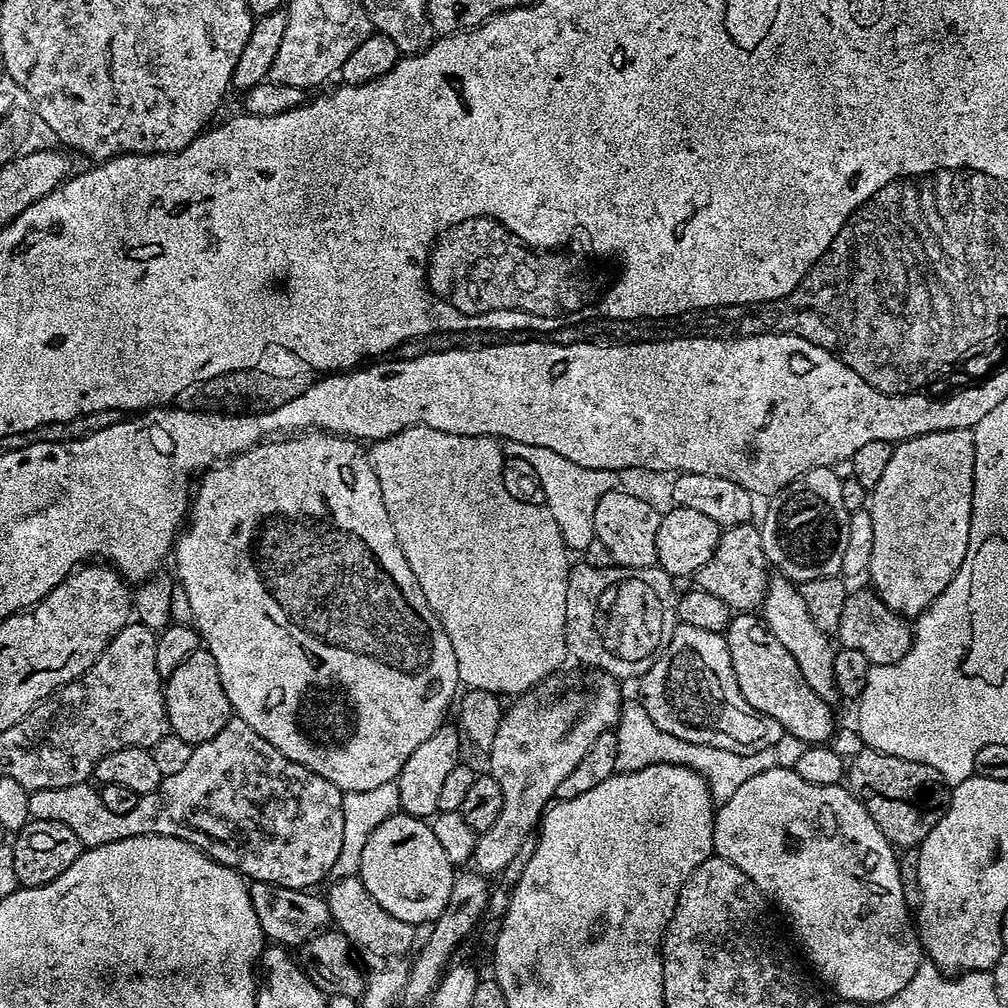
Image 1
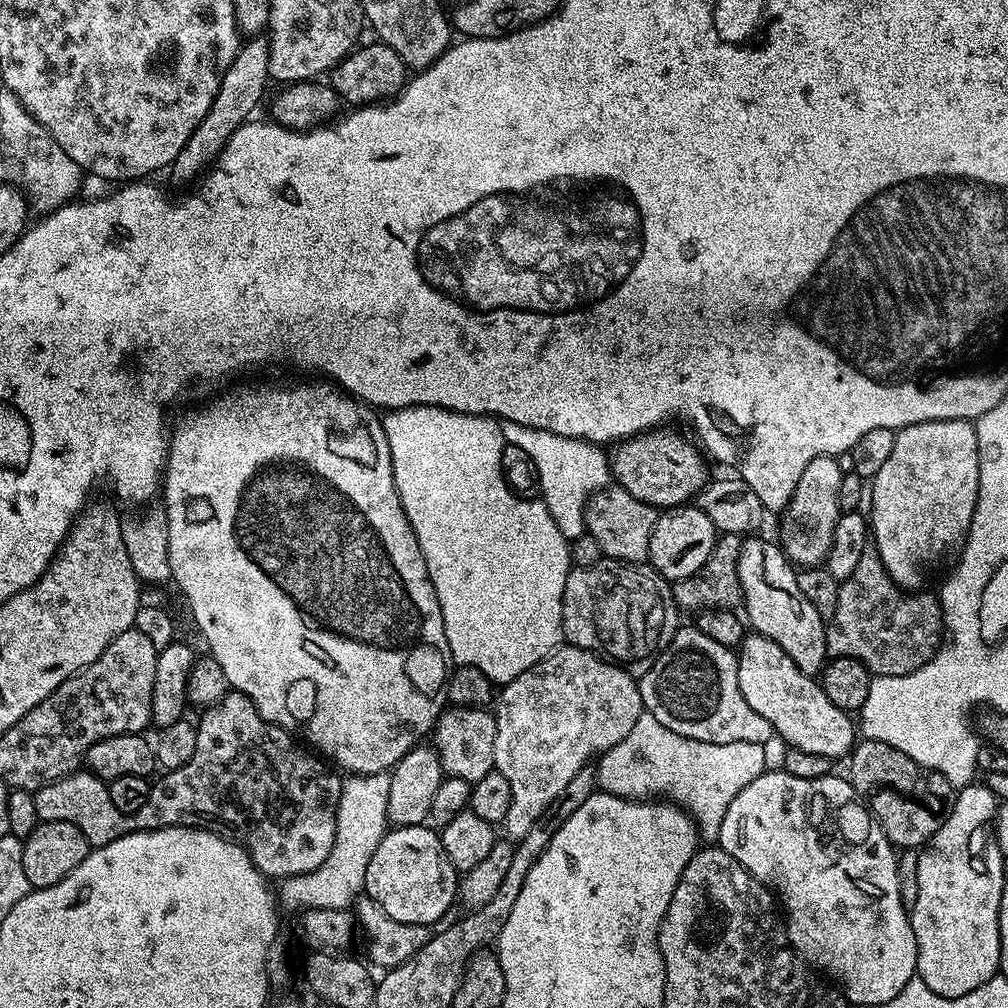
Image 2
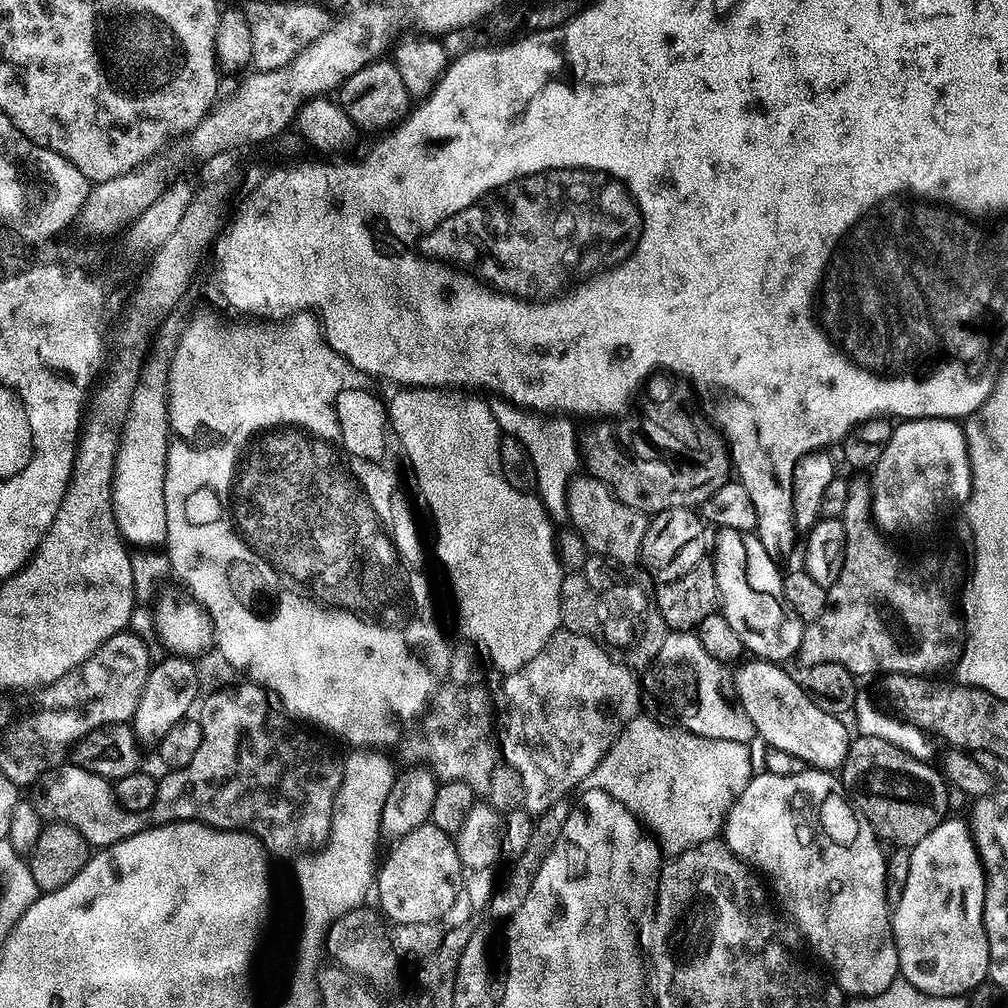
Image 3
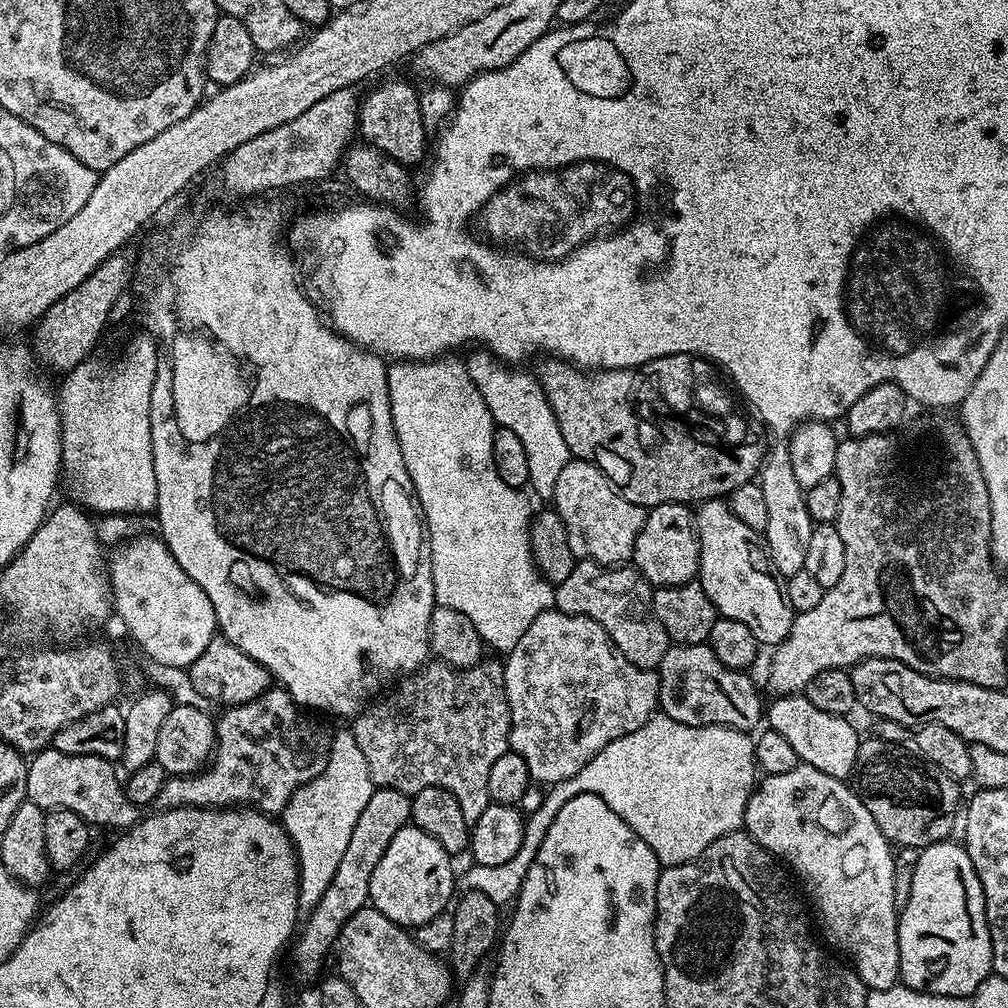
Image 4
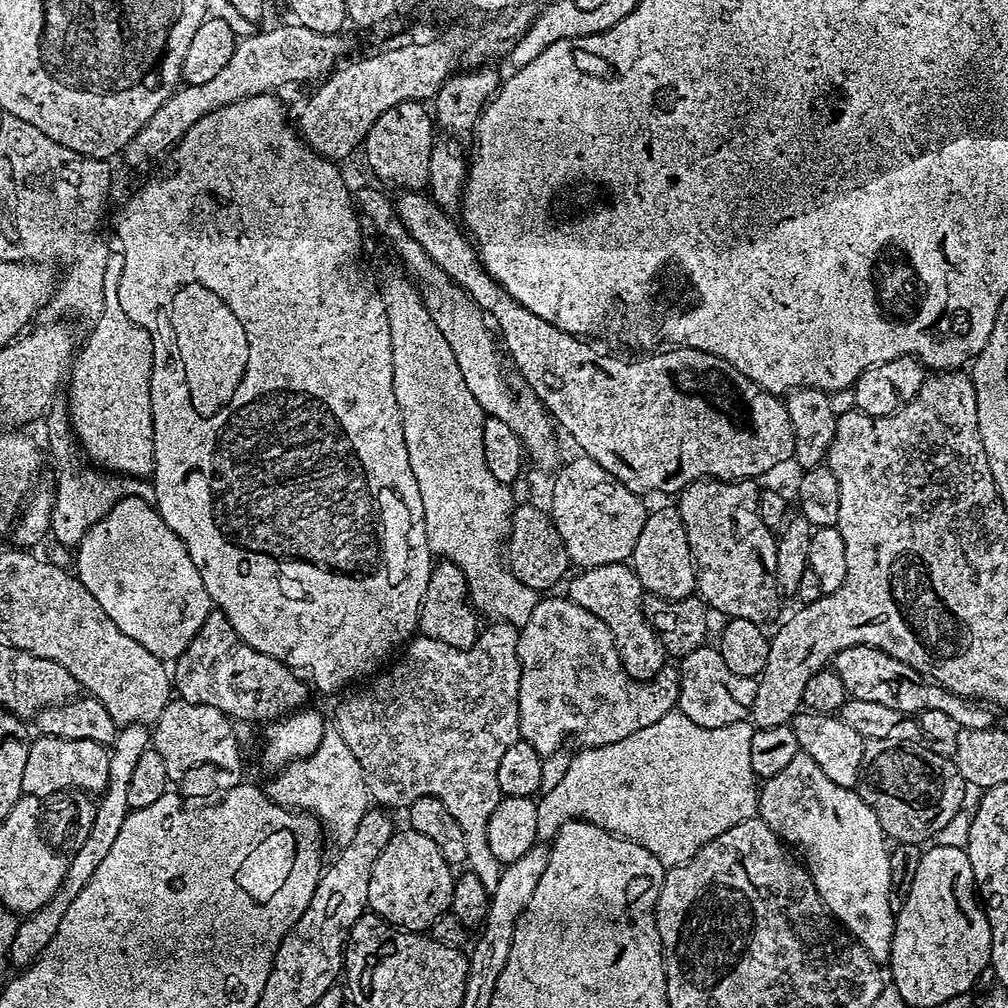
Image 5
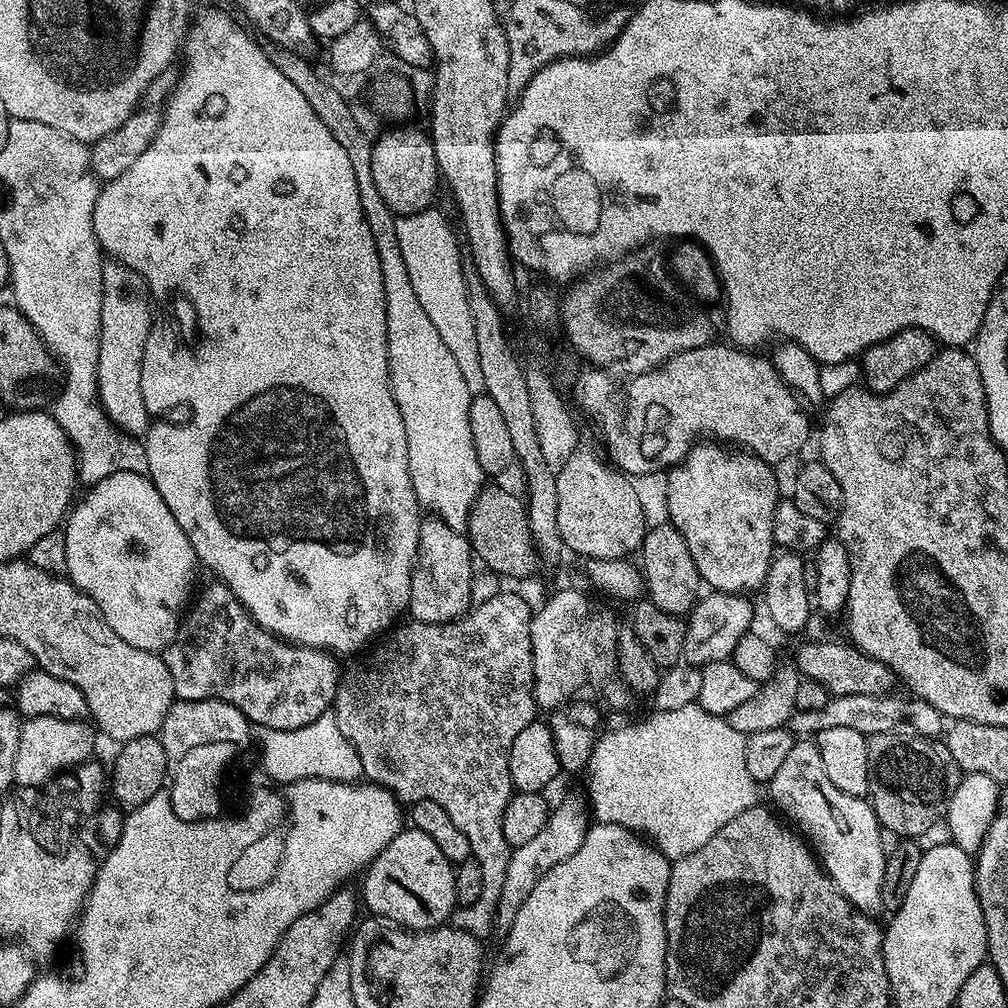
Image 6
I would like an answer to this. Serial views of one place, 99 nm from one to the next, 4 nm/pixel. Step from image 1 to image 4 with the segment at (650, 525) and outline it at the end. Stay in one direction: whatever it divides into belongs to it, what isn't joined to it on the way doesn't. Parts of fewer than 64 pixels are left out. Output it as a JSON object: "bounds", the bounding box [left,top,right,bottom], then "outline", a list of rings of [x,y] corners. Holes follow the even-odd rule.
{"bounds":[552,458,646,566],"outline":[[[575,458],[569,459],[566,466],[562,466],[562,474],[558,474],[558,486],[554,486],[554,494],[552,495],[554,501],[554,509],[561,516],[562,522],[565,523],[566,534],[569,536],[570,550],[573,552],[577,561],[593,560],[595,564],[607,564],[609,566],[620,566],[625,562],[632,560],[632,551],[636,545],[638,534],[644,525],[644,518],[646,515],[645,509],[639,508],[634,502],[630,502],[620,493],[619,488],[614,487],[606,478],[604,471],[590,460],[578,460]]]}

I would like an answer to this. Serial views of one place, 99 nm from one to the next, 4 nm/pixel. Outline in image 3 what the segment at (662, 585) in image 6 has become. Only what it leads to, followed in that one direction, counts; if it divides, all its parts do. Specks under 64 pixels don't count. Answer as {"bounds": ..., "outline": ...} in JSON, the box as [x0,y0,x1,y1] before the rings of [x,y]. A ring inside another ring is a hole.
{"bounds":[639,508,714,584],"outline":[[[671,508],[655,513],[648,521],[646,538],[642,538],[639,563],[653,581],[665,584],[682,574],[690,574],[698,562],[709,555],[714,544],[714,532],[696,508]]]}

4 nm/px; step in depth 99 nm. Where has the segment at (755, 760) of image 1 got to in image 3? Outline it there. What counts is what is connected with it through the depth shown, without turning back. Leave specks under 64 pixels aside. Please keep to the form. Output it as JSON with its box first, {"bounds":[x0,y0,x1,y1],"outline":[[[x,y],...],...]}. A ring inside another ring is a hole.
{"bounds":[587,714,754,857],"outline":[[[647,714],[634,717],[622,730],[620,737],[612,743],[602,762],[598,762],[595,770],[588,775],[587,783],[622,802],[622,806],[634,813],[641,825],[655,837],[661,849],[673,857],[721,835],[729,812],[753,778],[754,767],[752,768],[752,752],[748,744],[699,736],[668,724],[659,724]]]}

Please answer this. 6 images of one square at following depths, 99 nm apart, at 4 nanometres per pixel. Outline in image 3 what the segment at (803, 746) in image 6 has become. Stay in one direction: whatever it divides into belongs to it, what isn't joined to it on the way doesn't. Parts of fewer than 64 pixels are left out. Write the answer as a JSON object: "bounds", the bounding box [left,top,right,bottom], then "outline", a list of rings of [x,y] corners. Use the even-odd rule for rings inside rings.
{"bounds":[722,767,900,998],"outline":[[[809,767],[802,774],[770,774],[763,770],[757,771],[746,790],[736,800],[729,812],[722,829],[722,839],[733,853],[740,856],[753,869],[759,870],[765,877],[772,879],[772,884],[778,891],[784,892],[784,908],[792,915],[796,928],[808,939],[808,944],[832,967],[831,975],[840,989],[849,997],[863,998],[878,996],[895,984],[900,976],[900,959],[896,949],[896,940],[892,936],[892,918],[888,907],[888,861],[886,852],[883,852],[882,841],[876,835],[876,829],[864,816],[861,816],[855,803],[850,799],[850,793],[841,777],[828,770]]]}

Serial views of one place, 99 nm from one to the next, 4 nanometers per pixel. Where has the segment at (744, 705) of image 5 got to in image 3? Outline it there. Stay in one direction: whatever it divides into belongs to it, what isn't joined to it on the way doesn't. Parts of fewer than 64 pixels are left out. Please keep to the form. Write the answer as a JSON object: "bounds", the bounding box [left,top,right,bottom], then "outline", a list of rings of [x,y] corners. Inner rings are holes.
{"bounds":[646,631,757,744],"outline":[[[695,631],[673,632],[662,642],[662,650],[647,665],[648,684],[646,680],[646,692],[653,696],[664,708],[672,711],[671,719],[679,727],[688,732],[694,732],[699,736],[708,738],[722,738],[732,742],[748,744],[757,739],[756,723],[741,704],[741,698],[737,695],[737,684],[731,671],[727,672],[725,665],[716,660],[710,654],[706,654],[706,646],[702,646],[699,635]]]}

